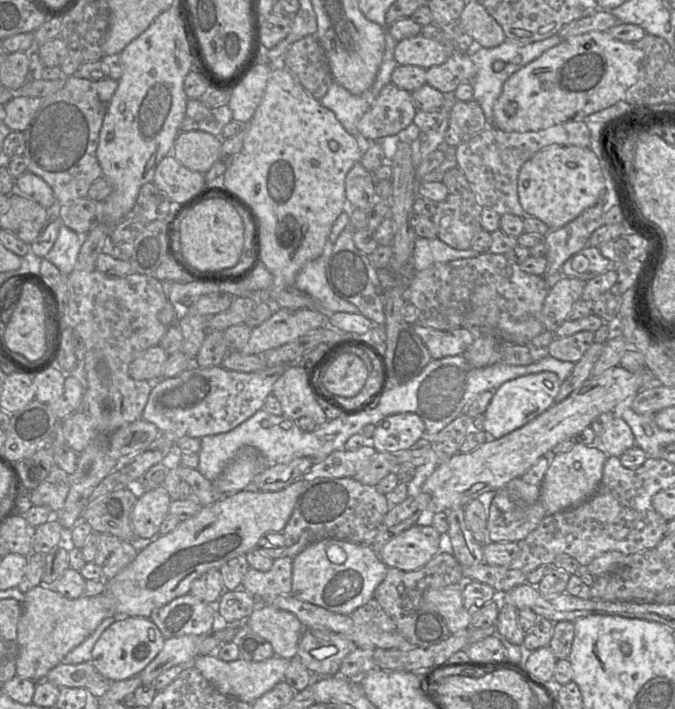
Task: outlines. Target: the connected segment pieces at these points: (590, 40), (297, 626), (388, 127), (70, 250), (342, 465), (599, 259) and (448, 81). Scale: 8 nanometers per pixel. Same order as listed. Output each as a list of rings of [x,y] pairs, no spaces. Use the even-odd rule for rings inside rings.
[[[591,31],[563,39],[504,82],[502,92],[493,106],[493,126],[505,132],[528,132],[566,122],[583,121],[593,113],[624,101],[626,91],[639,78],[641,60],[642,51],[633,43],[616,40],[607,31]]]
[[[259,604],[245,620],[244,627],[267,640],[276,656],[296,657],[303,625],[291,612]]]
[[[388,83],[362,116],[357,128],[364,138],[377,141],[407,128],[416,112],[411,92]]]
[[[63,224],[52,249],[44,258],[54,264],[62,275],[69,275],[76,267],[83,236]]]
[[[371,445],[362,446],[354,451],[336,450],[321,461],[315,461],[302,477],[311,481],[320,477],[353,478],[363,471],[377,453]]]
[[[586,246],[565,261],[560,274],[589,281],[610,267],[612,267],[612,262],[600,253],[598,247]]]
[[[456,51],[439,66],[426,70],[426,83],[445,95],[453,95],[463,82],[473,82],[476,67],[468,51]]]

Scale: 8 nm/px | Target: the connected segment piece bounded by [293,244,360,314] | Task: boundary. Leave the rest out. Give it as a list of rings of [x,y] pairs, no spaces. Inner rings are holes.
[[[331,245],[299,271],[293,286],[311,296],[317,308],[327,314],[360,313],[355,305],[337,296],[329,286],[327,263],[331,256]]]

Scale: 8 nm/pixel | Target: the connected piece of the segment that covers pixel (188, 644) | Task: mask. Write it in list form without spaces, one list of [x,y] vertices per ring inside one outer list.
[[[187,634],[167,638],[157,656],[140,672],[143,684],[151,684],[155,679],[176,665],[192,665],[199,655],[200,645],[205,635]]]

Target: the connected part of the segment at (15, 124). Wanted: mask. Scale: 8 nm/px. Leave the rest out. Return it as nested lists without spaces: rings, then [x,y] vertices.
[[[16,93],[5,105],[5,124],[12,132],[23,132],[35,116],[42,99]]]

